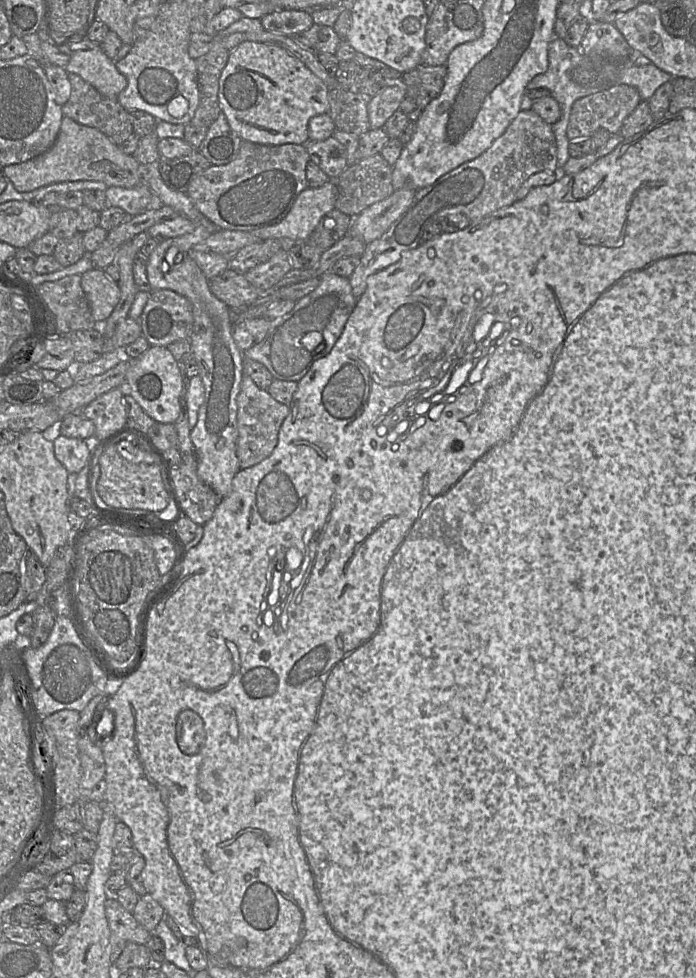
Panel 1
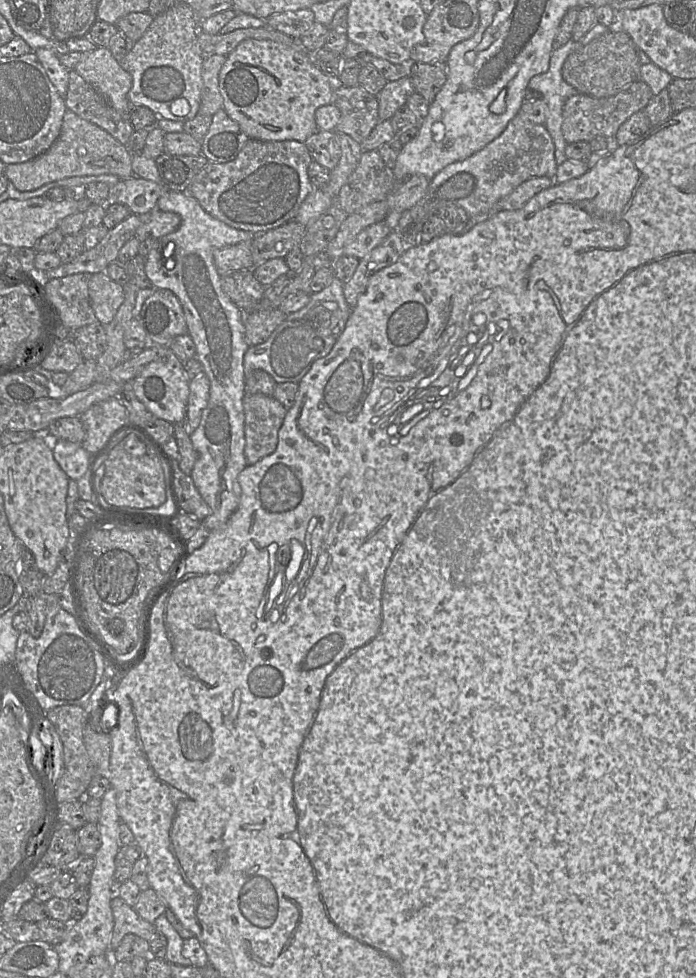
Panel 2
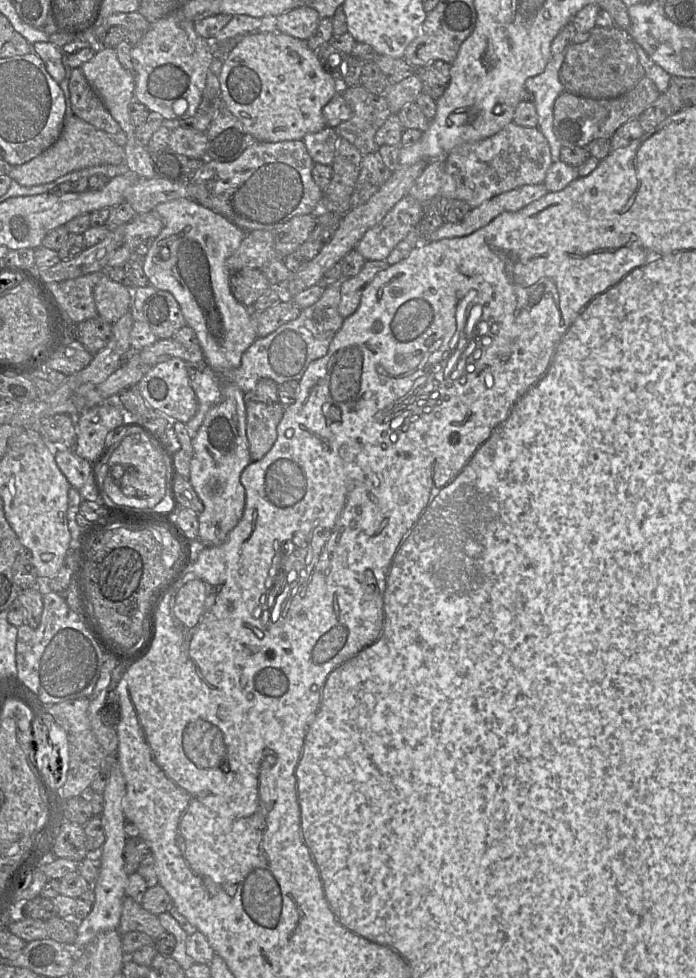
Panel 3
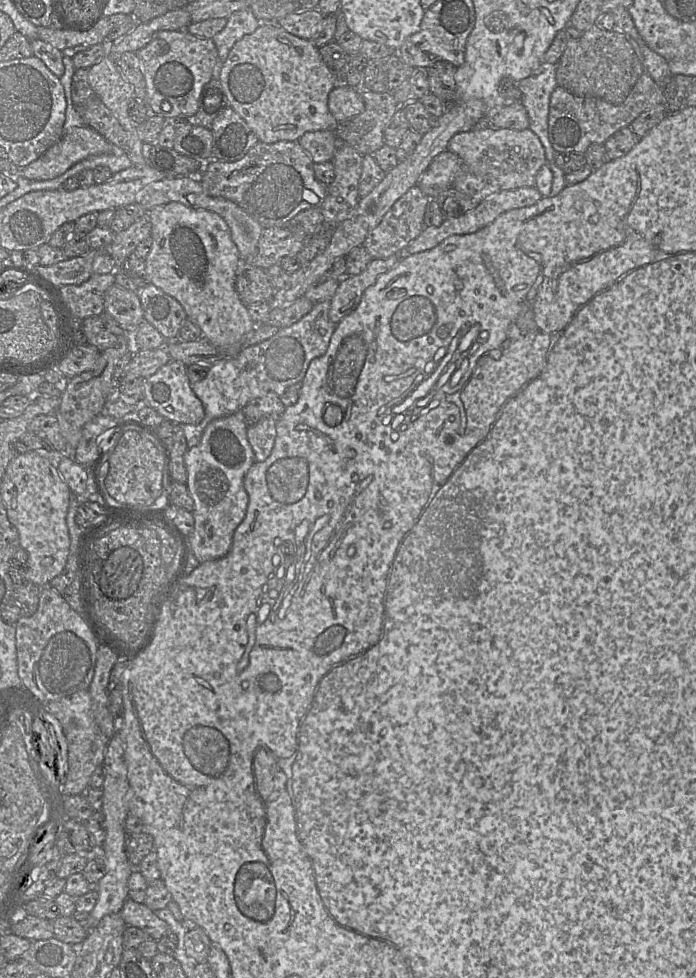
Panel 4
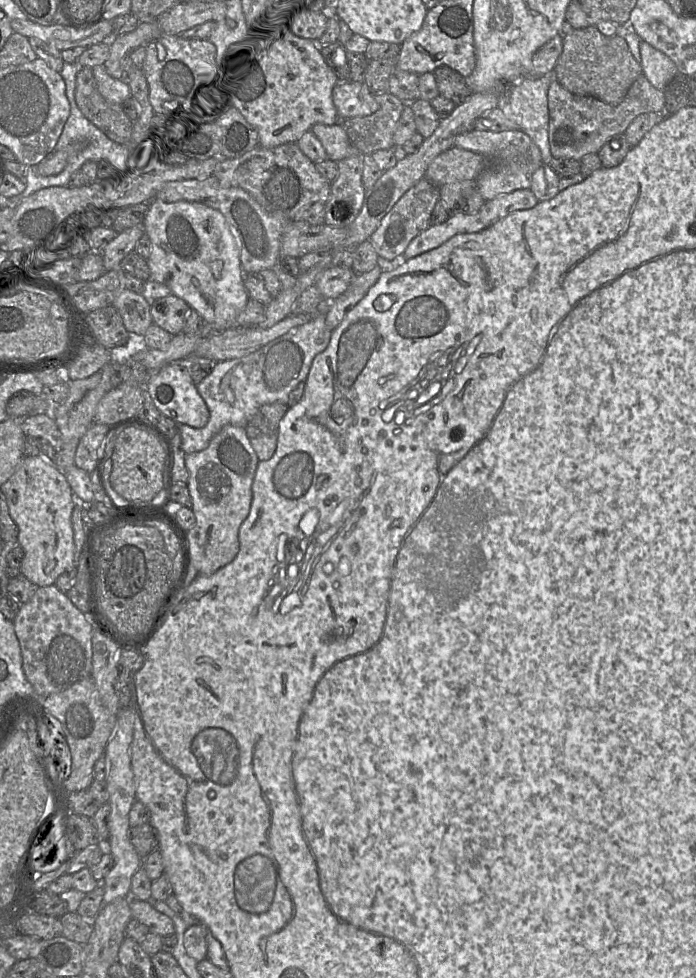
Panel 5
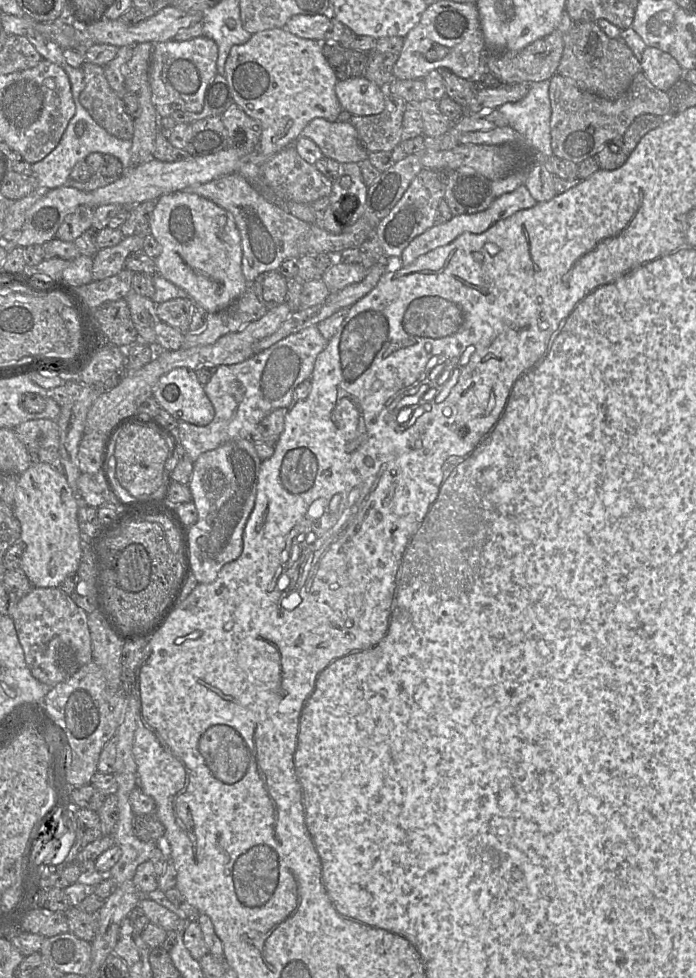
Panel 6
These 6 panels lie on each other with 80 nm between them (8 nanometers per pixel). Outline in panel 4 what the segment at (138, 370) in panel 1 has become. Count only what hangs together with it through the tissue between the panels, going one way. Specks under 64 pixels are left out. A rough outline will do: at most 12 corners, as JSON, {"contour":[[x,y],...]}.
{"contour":[[187,365],[145,380],[144,402],[175,424],[199,424],[203,403]]}

